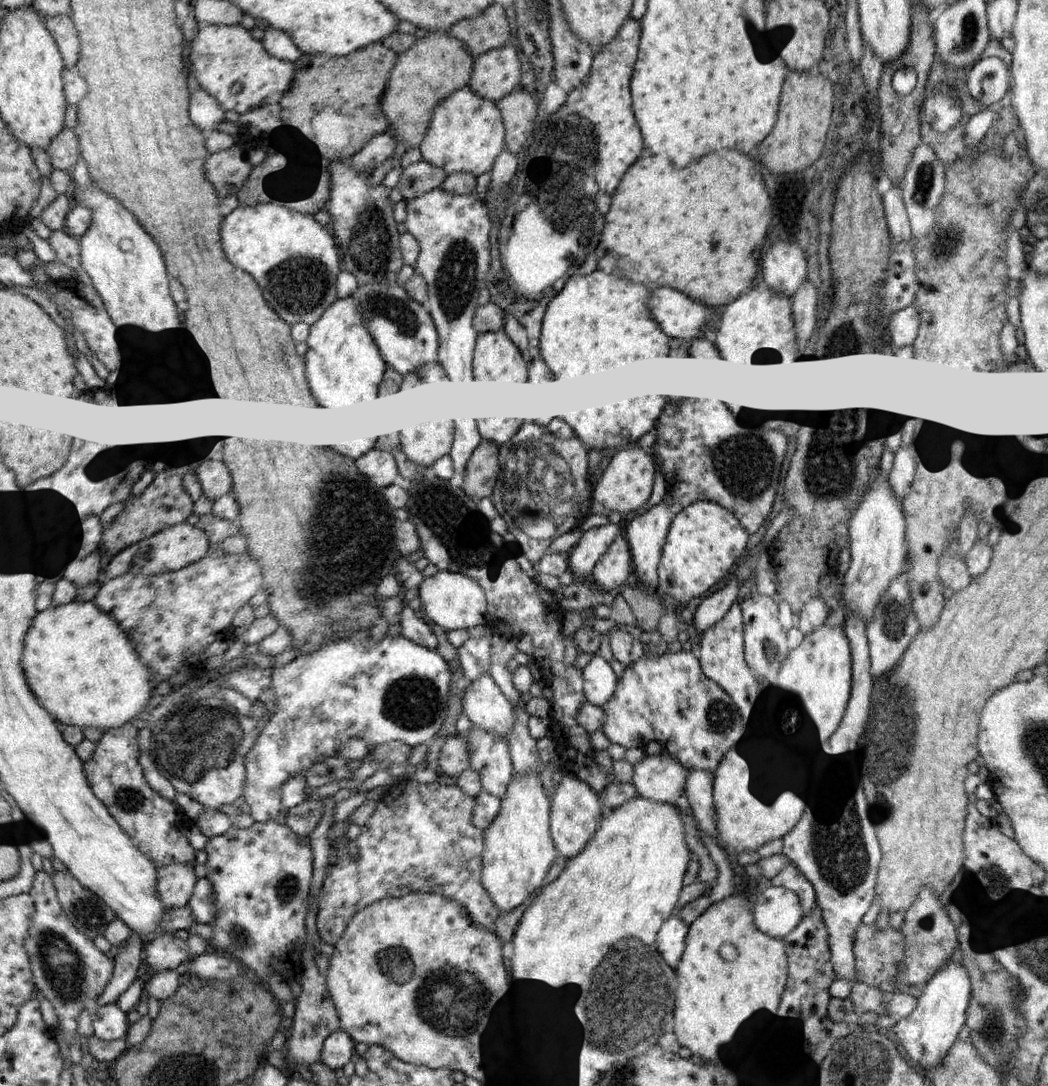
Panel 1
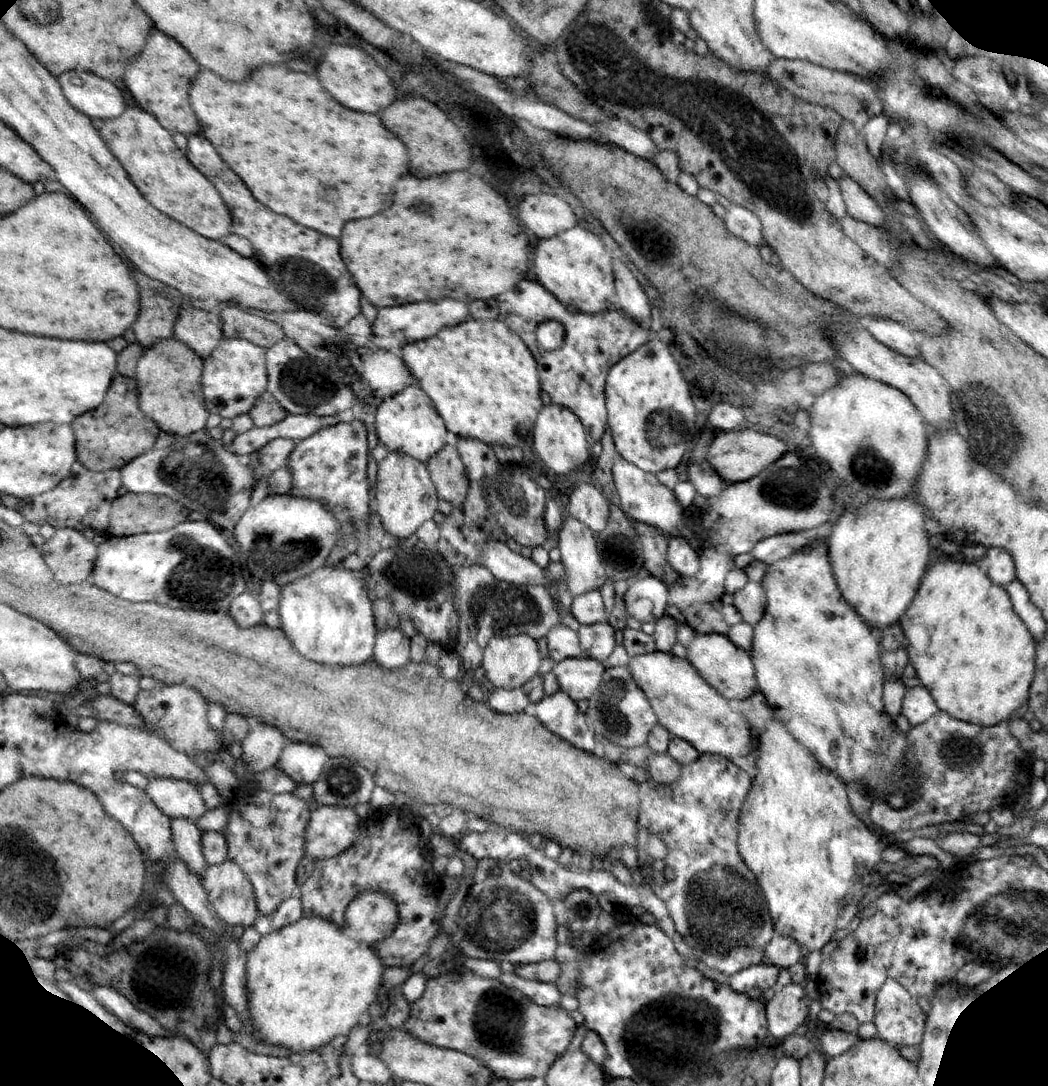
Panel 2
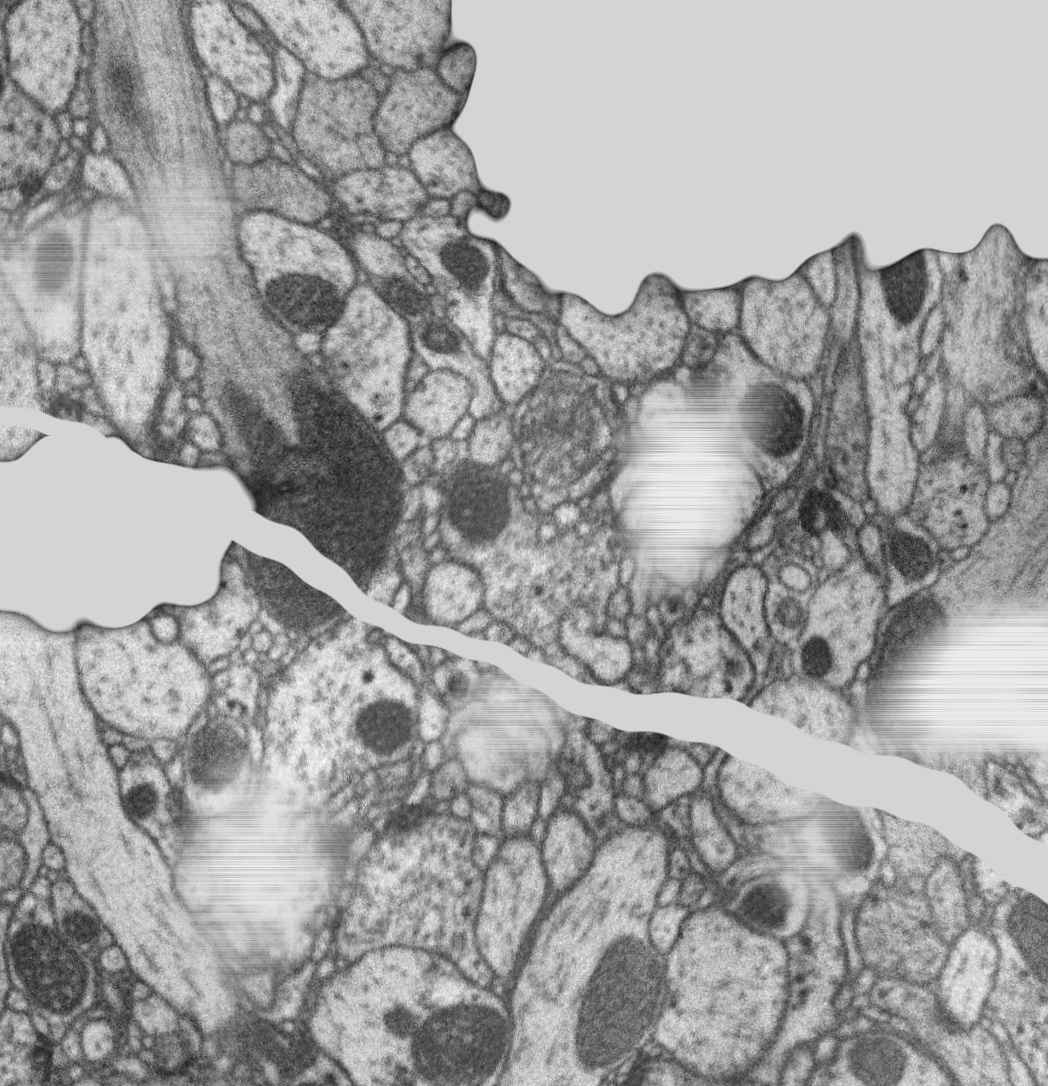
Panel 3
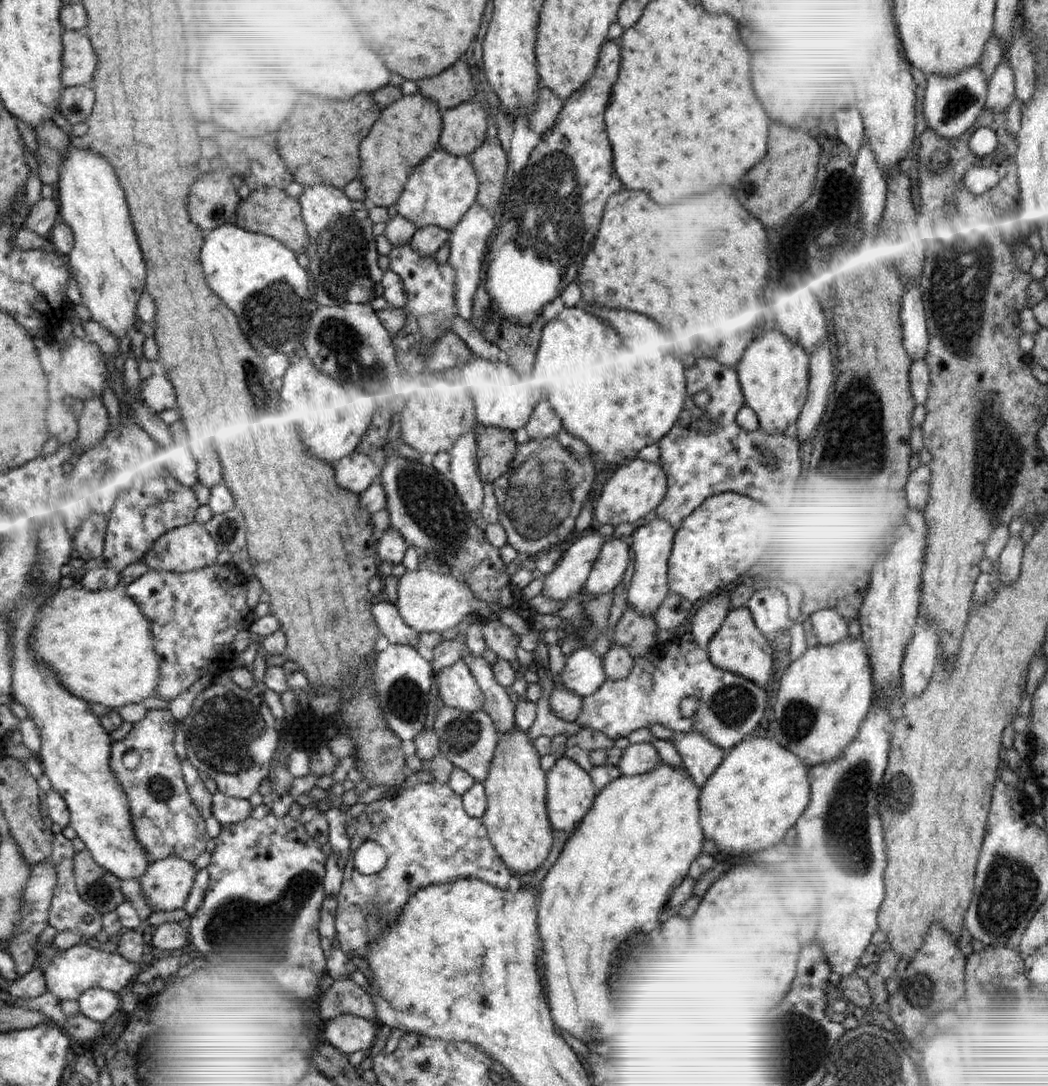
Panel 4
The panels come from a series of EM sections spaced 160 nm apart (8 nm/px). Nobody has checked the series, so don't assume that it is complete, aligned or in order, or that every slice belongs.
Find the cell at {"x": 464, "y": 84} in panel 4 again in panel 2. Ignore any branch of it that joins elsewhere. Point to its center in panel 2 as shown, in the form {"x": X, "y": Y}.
{"x": 157, "y": 320}

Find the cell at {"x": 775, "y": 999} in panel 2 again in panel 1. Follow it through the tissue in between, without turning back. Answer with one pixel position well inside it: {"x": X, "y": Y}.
{"x": 338, "y": 1051}

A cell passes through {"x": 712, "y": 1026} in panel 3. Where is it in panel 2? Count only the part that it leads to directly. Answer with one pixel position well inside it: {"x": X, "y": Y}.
{"x": 974, "y": 658}

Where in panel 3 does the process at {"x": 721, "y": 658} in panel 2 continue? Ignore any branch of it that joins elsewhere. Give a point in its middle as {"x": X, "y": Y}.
{"x": 570, "y": 850}

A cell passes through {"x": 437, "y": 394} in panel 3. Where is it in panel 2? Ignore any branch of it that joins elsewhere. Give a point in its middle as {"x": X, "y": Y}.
{"x": 406, "y": 493}

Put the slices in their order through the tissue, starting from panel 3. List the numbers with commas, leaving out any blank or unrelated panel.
3, 1, 4, 2

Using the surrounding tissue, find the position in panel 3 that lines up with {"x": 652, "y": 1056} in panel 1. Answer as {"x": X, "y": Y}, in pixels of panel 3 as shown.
{"x": 639, "y": 1054}

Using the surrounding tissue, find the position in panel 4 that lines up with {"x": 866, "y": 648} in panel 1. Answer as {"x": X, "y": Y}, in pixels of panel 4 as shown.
{"x": 895, "y": 623}

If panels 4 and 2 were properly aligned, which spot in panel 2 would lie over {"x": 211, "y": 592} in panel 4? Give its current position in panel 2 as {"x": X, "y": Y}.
{"x": 370, "y": 837}

